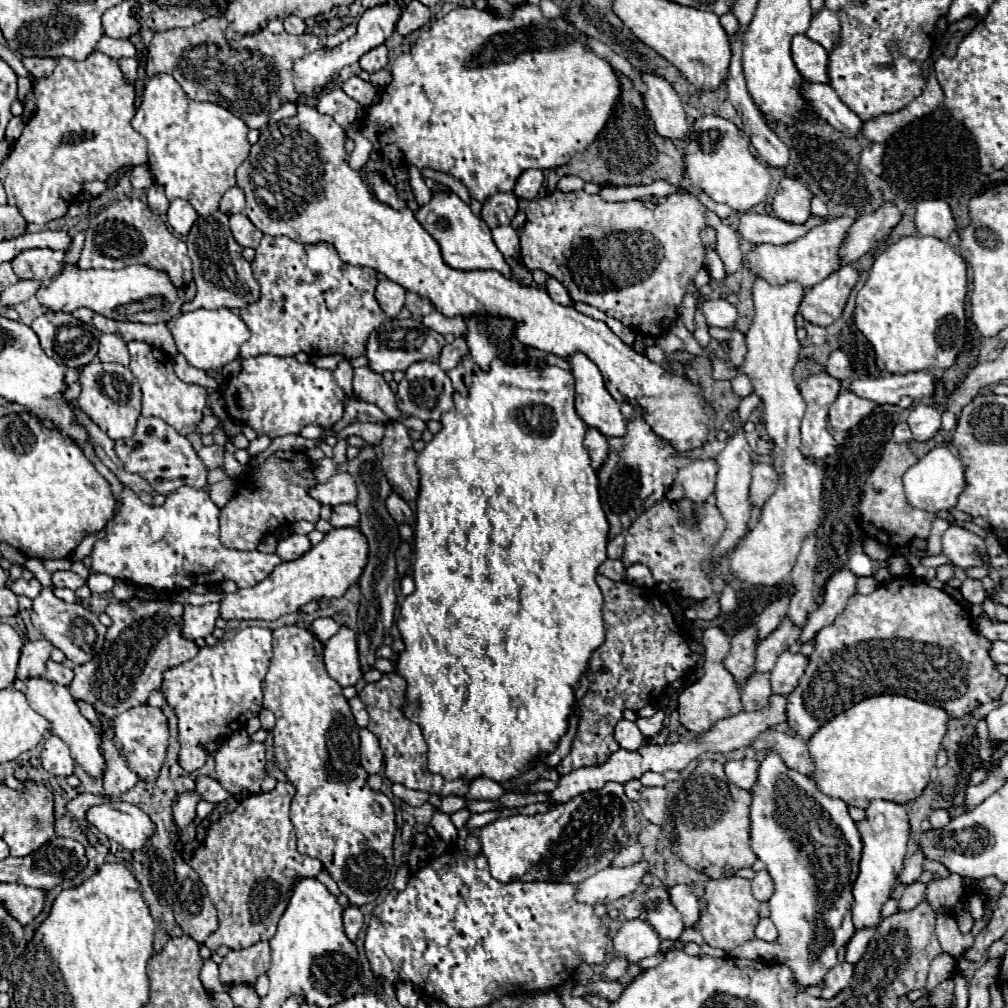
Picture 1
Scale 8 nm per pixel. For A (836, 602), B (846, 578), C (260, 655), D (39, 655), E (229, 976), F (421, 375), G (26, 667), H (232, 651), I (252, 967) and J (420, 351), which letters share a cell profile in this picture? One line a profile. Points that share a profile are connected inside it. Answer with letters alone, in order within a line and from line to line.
A B
C H
D G
E I
F
J

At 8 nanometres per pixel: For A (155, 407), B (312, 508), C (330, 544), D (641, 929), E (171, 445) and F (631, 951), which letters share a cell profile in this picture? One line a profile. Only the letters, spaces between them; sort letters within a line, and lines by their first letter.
A
B
C
D F
E

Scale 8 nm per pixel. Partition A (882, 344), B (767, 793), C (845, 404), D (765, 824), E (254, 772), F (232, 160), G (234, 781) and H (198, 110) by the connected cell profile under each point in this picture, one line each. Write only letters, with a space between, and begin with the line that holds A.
A
B D
C
E G
F H

